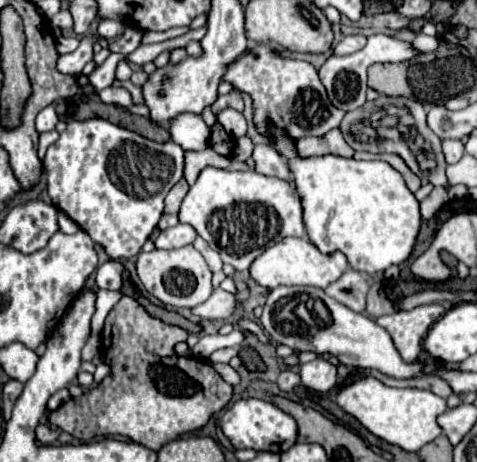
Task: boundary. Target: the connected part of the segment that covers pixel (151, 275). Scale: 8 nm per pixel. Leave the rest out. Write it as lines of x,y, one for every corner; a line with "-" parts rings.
185,245
185,247
169,249
169,251
153,249
151,253
139,253
137,275
143,283
143,287
153,297
157,297
163,305
195,307
195,305
205,303
213,293
213,285
211,285
213,273
207,267
203,255
193,245

